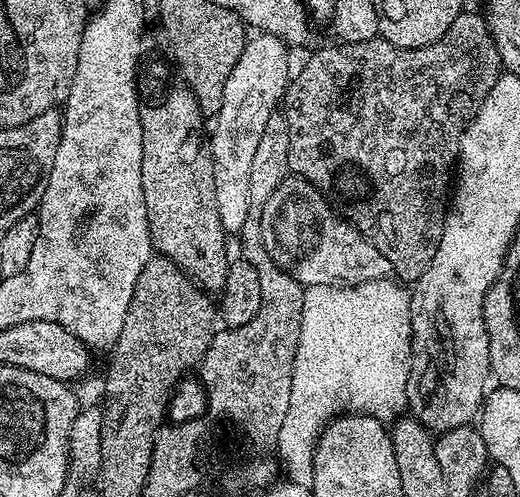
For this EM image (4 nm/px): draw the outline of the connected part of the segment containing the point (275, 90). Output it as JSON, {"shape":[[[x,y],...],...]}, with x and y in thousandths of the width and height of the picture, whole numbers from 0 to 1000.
{"shape":[[[492,68],[471,87],[465,101],[465,117],[458,117],[458,127],[450,131],[450,143],[442,147],[442,157],[435,157],[435,181],[427,189],[427,213],[412,229],[415,241],[415,260],[406,260],[404,288],[408,294],[408,324],[412,326],[412,382],[415,384],[415,404],[419,406],[419,439],[427,447],[433,469],[458,471],[465,463],[465,455],[473,447],[473,431],[481,423],[481,334],[488,320],[488,310],[496,302],[496,284],[504,280],[504,262],[512,262],[512,254],[519,245],[519,237],[533,231],[535,219],[540,215],[546,187],[558,169],[558,143],[554,145],[554,103],[556,91],[548,87],[537,72],[519,72],[513,68]]]}

